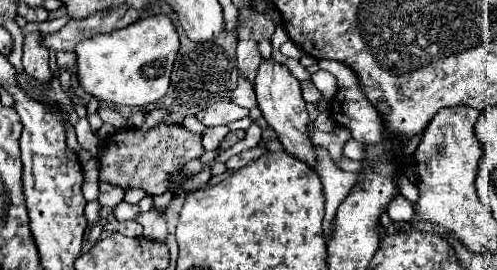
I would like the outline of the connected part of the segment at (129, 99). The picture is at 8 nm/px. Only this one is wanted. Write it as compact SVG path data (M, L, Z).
M148 16L122 30L82 40L76 52L76 76L82 90L100 102L120 106L148 106L158 102L168 86L170 72L180 48L178 34L168 16Z

